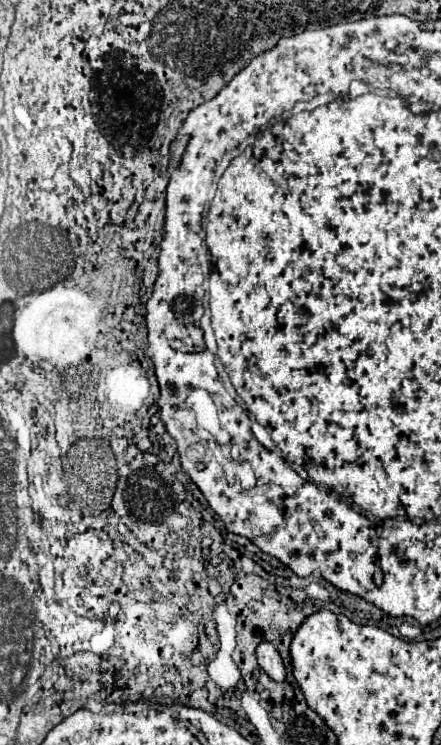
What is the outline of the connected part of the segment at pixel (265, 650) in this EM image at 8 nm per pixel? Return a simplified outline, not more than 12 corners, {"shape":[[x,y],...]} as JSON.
{"shape":[[260,643],[256,657],[274,681],[286,679],[286,667],[270,643]]}

